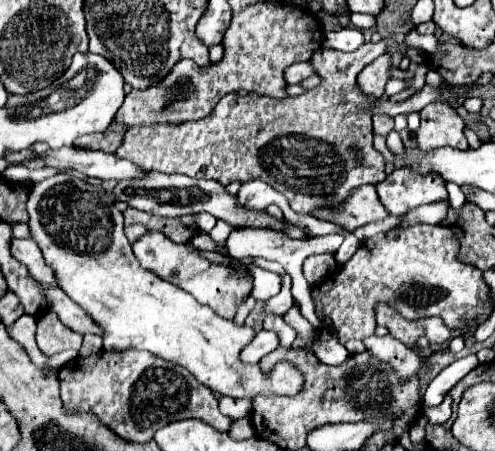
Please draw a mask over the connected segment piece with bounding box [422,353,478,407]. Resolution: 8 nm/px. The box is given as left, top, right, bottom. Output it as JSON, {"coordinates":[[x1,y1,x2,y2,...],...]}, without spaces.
{"coordinates":[[472,353,472,355,466,355,466,357,450,363,450,367,442,369,442,371,430,381,430,385,428,385,426,393,424,393,424,399,422,399,424,405,428,405,428,407,440,405,442,399,444,399,444,395,446,395,464,375,468,375,476,365,478,365,478,357]]}

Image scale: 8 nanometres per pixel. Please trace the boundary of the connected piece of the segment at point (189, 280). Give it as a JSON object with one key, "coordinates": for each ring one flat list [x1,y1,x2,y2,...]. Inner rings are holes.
{"coordinates":[[148,231,146,235,142,235,134,245,134,255,140,261,140,265,152,273,156,273,160,279,174,283,176,287,188,291,198,303,208,305,214,309,214,313,218,313,224,319,232,319,236,313,236,303,240,303,252,289,252,277,248,279,238,279,232,275,232,267,226,265,216,265,210,263,202,257,198,257,188,243,178,245,172,243,168,237,164,237,158,231]]}

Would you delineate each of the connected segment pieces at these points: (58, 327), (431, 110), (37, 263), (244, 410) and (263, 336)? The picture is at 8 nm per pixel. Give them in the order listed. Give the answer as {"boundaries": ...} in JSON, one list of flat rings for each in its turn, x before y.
{"boundaries":[[[44,313,38,319,36,343,44,355,56,355,66,349,78,351,82,345,82,335,74,333,72,329,62,325,54,313]],[[430,103,420,111,420,127,414,133,422,151,438,147,468,147,460,115,444,103]],[[12,237,12,239,10,239,10,251,12,251,12,257,14,257,14,259,18,259,22,265,28,267,28,273,30,273,34,279,44,281,44,283,56,287,54,273,50,273,50,267,44,265,42,253,40,253,38,245,34,245,34,241]],[[222,397,220,401,220,411,230,417,230,419,248,419,252,413,252,401,250,399,234,399,234,397]],[[260,331,260,333,256,333,256,337,242,349,240,361,254,365,254,363,258,363,266,353,274,351,276,347,278,347,278,337,276,337,276,333]]]}

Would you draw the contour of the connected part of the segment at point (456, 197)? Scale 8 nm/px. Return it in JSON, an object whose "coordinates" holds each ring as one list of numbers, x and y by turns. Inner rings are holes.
{"coordinates":[[448,183,448,193,450,193,450,195,448,195,448,201,450,201,452,209,454,209,454,211,460,211,462,205,466,203,462,189,460,189,458,185,454,185,454,183]]}

